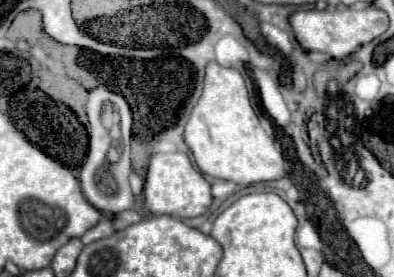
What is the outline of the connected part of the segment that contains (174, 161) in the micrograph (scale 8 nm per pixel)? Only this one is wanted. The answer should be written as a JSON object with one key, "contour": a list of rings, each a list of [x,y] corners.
{"contour":[[[173,152],[173,154],[153,154],[149,168],[147,168],[147,178],[145,178],[145,188],[143,188],[143,198],[145,206],[151,214],[169,214],[175,218],[195,218],[201,216],[209,210],[211,206],[211,186],[203,178],[199,170],[191,166],[191,160],[183,152]]]}

